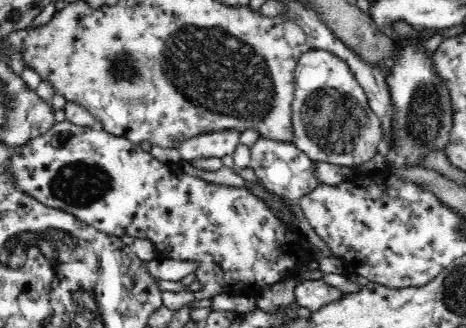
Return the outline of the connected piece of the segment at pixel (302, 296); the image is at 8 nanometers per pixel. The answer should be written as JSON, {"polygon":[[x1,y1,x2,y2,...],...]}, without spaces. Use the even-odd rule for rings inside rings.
{"polygon":[[323,279,301,281,293,292,296,298,295,303,300,307,308,308,310,312,316,312,325,304,344,297,342,291,326,283]]}

